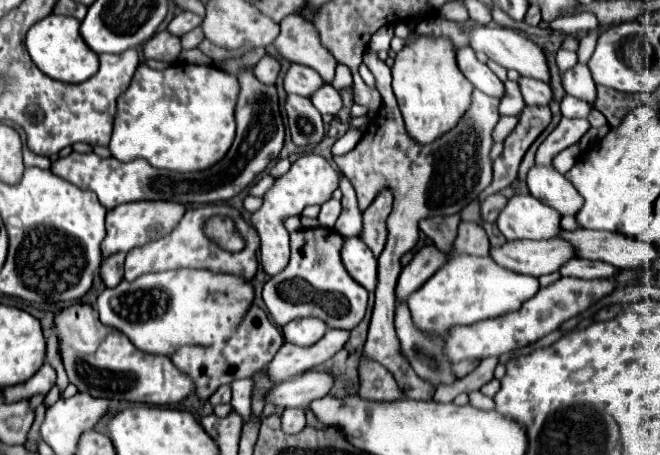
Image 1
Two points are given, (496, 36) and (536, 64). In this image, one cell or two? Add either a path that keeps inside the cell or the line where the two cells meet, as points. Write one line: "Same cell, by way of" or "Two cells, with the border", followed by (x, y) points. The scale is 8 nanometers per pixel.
Same cell, by way of (510, 40)

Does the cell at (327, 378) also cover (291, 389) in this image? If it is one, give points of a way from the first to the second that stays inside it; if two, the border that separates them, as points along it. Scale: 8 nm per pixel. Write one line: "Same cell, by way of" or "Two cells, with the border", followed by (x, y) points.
Same cell, by way of (309, 385)

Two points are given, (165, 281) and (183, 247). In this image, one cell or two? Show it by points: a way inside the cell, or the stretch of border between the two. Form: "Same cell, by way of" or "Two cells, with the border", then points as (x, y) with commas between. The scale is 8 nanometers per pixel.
Two cells, with the border (124, 279), (132, 281), (144, 274), (178, 268), (201, 268), (207, 271), (238, 275), (241, 276), (241, 279), (252, 281)

